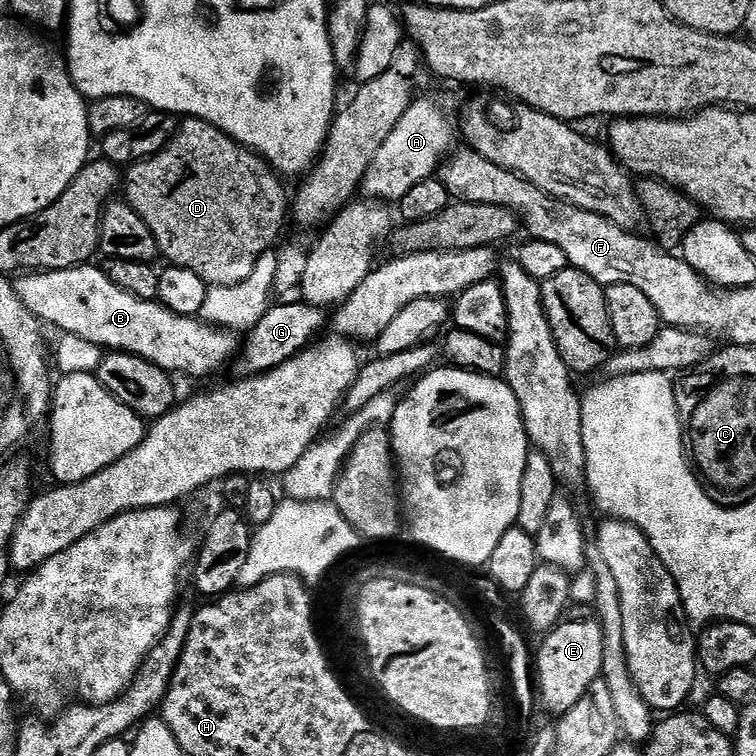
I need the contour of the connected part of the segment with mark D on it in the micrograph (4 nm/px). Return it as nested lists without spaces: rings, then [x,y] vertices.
[[[184,118],[179,121],[172,141],[159,154],[150,156],[147,160],[140,160],[127,169],[126,188],[128,184],[128,196],[126,196],[126,200],[140,215],[142,222],[146,222],[146,226],[150,228],[150,234],[156,239],[159,255],[165,256],[169,265],[190,270],[194,274],[198,274],[198,278],[202,278],[205,284],[213,288],[221,288],[222,286],[234,286],[238,282],[250,278],[258,258],[281,239],[281,237],[279,238],[280,227],[284,224],[284,212],[286,216],[289,211],[290,200],[288,196],[287,198],[284,197],[284,188],[280,185],[279,179],[281,180],[281,177],[261,157],[248,151],[238,141],[227,136],[222,130],[215,128],[213,124],[208,124],[204,120]]]

